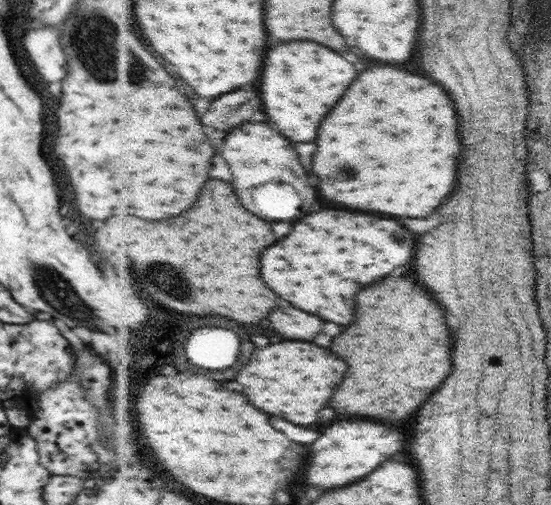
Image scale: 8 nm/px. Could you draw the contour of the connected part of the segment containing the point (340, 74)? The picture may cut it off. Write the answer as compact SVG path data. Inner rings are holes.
M311 40L281 44L269 50L263 74L263 100L269 116L285 136L297 142L315 142L323 120L347 94L357 76L357 66L329 46Z

